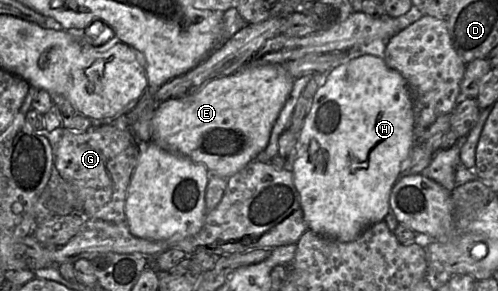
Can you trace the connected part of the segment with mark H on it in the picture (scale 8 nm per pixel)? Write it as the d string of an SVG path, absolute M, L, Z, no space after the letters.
M363 54L333 69L328 74L325 84L317 90L313 97L310 110L298 135L297 153L292 165L294 185L299 193L301 209L309 230L319 236L342 242L351 242L371 225L384 221L385 216L390 212L389 198L391 190L401 177L406 160L413 147L414 127L415 118L407 82L398 71L387 66L383 57Z

